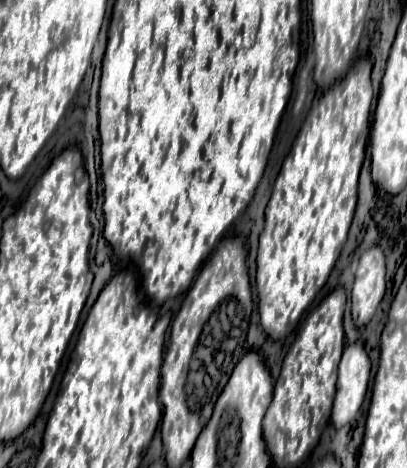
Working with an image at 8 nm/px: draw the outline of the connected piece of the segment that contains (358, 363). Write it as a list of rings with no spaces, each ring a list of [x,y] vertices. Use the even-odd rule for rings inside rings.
[[[359,341],[349,343],[339,363],[337,395],[333,403],[333,415],[331,415],[335,429],[345,427],[359,413],[365,401],[369,377],[371,377],[371,361],[363,351],[363,345]]]

